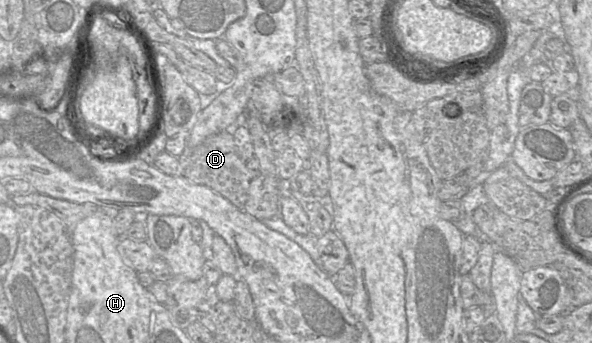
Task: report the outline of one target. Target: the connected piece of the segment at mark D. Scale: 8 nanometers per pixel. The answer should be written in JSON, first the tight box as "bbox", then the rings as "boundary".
{"bbox":[178,129,250,210],"boundary":[[[226,129],[206,138],[194,147],[186,147],[178,157],[180,174],[196,184],[203,184],[228,199],[238,209],[243,210],[248,198],[250,179],[246,163],[237,153],[233,129]]]}

